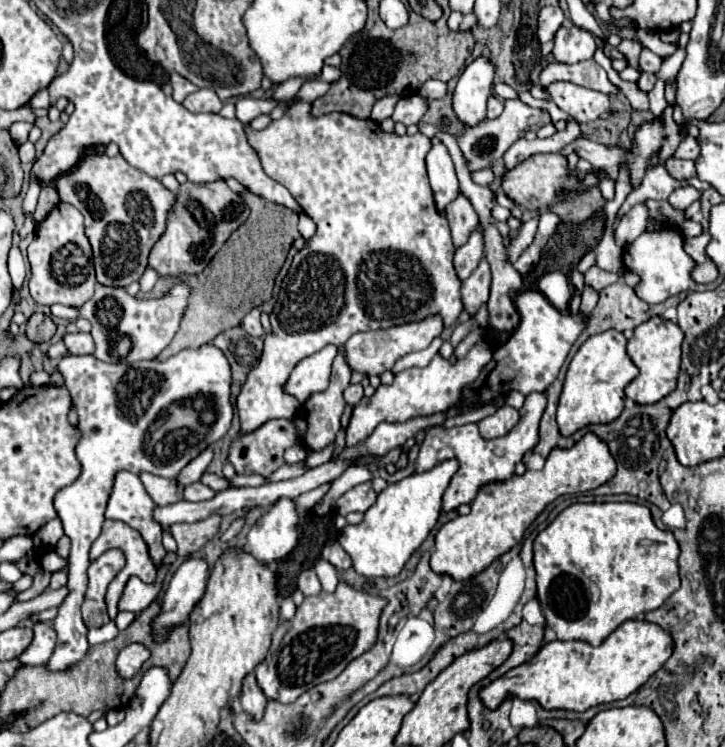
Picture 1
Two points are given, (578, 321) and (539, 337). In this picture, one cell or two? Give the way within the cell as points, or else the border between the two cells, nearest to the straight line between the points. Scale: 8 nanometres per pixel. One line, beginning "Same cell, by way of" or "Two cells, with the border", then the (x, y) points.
Same cell, by way of (562, 329)

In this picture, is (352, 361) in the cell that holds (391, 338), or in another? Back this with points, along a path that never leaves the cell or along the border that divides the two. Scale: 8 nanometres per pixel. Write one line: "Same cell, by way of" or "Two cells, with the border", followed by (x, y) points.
Same cell, by way of (375, 360)

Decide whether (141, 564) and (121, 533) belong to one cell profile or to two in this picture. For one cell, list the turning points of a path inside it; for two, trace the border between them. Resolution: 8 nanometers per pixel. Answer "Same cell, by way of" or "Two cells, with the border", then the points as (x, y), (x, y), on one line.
Same cell, by way of (130, 542)

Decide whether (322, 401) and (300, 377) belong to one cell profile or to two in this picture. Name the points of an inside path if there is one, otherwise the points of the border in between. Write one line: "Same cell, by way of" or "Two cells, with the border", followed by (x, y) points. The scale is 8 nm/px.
Two cells, with the border (302, 405), (313, 394), (327, 390), (330, 384), (332, 365), (339, 350)

